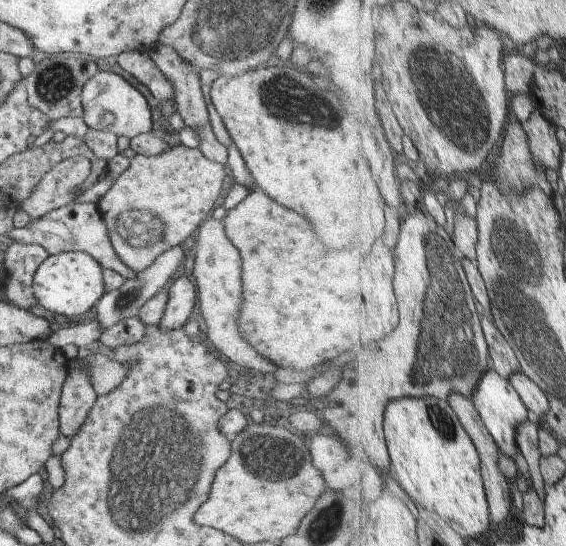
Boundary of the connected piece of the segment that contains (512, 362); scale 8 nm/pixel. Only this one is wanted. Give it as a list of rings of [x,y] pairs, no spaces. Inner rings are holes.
[[[485,314],[481,318],[486,338],[490,345],[490,355],[494,361],[494,366],[503,377],[511,379],[516,373],[522,371],[521,361],[515,353],[515,349],[511,347],[511,343],[507,341],[507,337],[503,335],[499,325],[495,324],[492,317]]]

